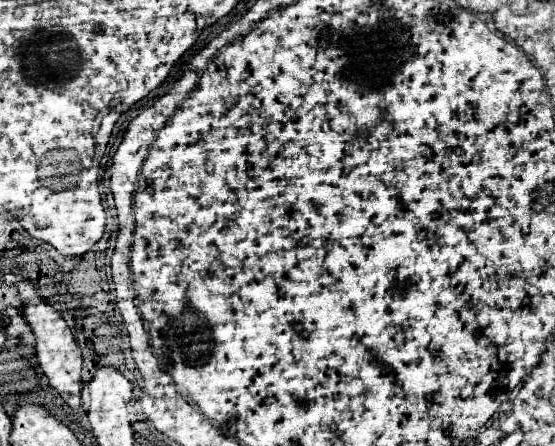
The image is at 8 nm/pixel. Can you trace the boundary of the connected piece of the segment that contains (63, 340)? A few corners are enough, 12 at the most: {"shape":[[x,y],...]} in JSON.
{"shape":[[18,278],[50,386],[82,410],[82,352],[68,324]]}

